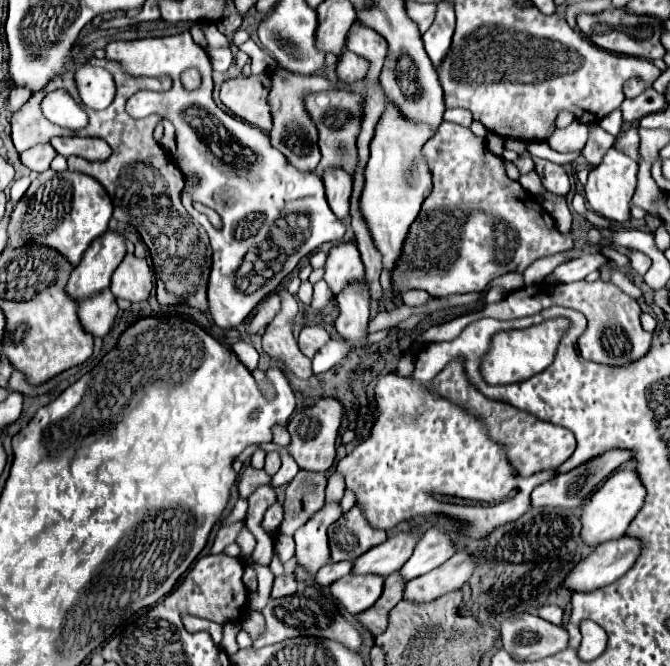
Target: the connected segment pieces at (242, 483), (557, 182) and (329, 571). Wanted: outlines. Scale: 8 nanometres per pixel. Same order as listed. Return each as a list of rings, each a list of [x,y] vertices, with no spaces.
[[[245,468],[245,472],[239,476],[239,494],[241,498],[247,498],[257,486],[271,482],[271,476],[265,470],[253,470]]]
[[[533,158],[533,164],[535,164],[535,172],[539,174],[541,184],[547,192],[557,194],[557,196],[565,196],[569,192],[569,176],[559,164],[553,164],[553,162],[541,160],[541,158]]]
[[[353,562],[327,564],[327,566],[323,566],[323,568],[315,574],[315,580],[317,580],[321,586],[329,586],[329,584],[333,584],[335,580],[347,576],[351,570],[353,570]]]

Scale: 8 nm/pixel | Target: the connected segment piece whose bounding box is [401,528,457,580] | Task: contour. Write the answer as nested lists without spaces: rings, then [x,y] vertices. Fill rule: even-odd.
[[[431,528],[417,542],[413,556],[401,568],[401,574],[405,580],[413,580],[421,574],[427,574],[447,562],[455,554],[455,550],[457,546],[445,528]]]

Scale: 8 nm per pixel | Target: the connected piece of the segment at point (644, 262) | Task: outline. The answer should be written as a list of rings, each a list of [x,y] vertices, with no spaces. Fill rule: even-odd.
[[[629,250],[629,260],[631,260],[631,268],[637,272],[637,274],[645,274],[651,266],[651,258],[645,256],[643,252],[639,250]]]

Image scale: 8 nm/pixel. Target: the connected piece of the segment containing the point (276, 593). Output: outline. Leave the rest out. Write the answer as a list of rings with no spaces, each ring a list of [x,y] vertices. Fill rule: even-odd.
[[[287,572],[285,576],[275,578],[273,590],[271,590],[271,598],[283,598],[283,596],[289,596],[289,594],[295,594],[295,592],[297,592],[295,576],[293,576],[293,572]]]

